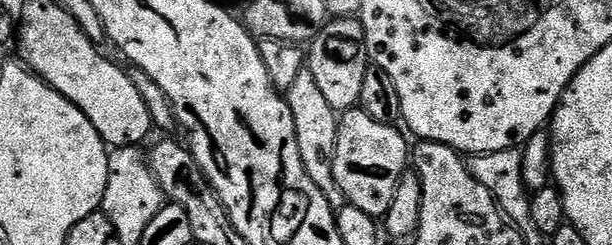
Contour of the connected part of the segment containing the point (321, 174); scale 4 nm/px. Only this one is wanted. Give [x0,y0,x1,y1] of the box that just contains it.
[287,68,347,211]

